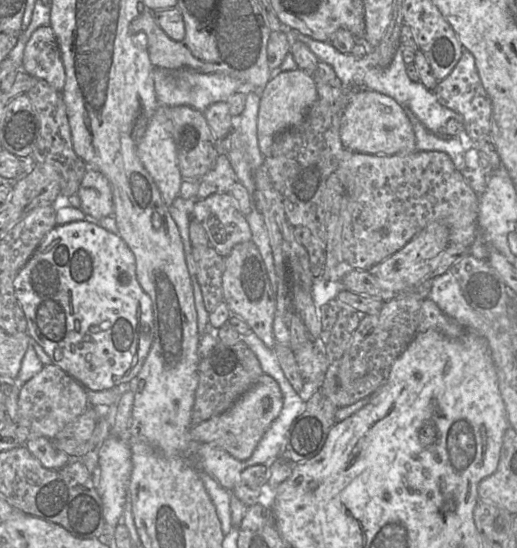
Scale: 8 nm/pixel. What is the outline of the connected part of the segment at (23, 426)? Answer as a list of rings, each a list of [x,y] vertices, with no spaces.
[[[54,364],[44,366],[25,382],[19,393],[16,435],[21,444],[35,437],[53,439],[67,424],[89,406],[87,390],[74,378]]]

